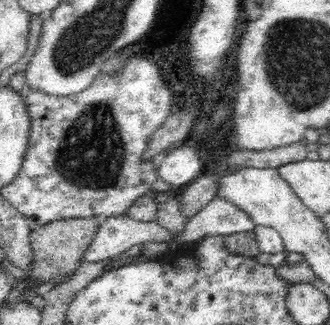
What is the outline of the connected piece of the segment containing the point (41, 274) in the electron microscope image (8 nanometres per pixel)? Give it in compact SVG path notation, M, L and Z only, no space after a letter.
M67 218L67 220L57 220L46 223L31 231L30 241L33 251L32 265L30 269L25 269L26 278L33 281L44 280L45 284L57 284L61 276L71 274L83 261L83 254L87 252L98 226L102 219L91 218Z

